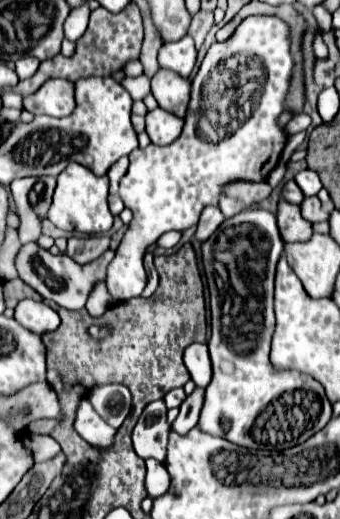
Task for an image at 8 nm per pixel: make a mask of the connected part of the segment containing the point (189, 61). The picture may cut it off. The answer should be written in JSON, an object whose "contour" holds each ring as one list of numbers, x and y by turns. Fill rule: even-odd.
{"contour":[[189,35,173,43,163,43,163,47,159,49,159,67,175,71,185,79,191,75,195,61,197,61,197,49]]}

